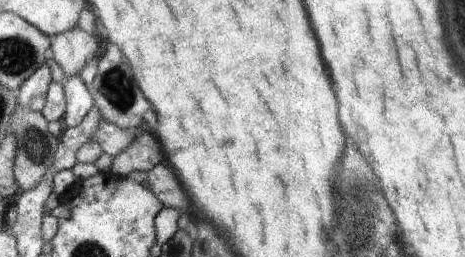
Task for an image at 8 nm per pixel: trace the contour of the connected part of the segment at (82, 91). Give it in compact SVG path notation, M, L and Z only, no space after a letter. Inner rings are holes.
M80 72L65 78L62 82L66 97L66 112L61 121L63 129L77 127L94 106L92 92L86 87Z

